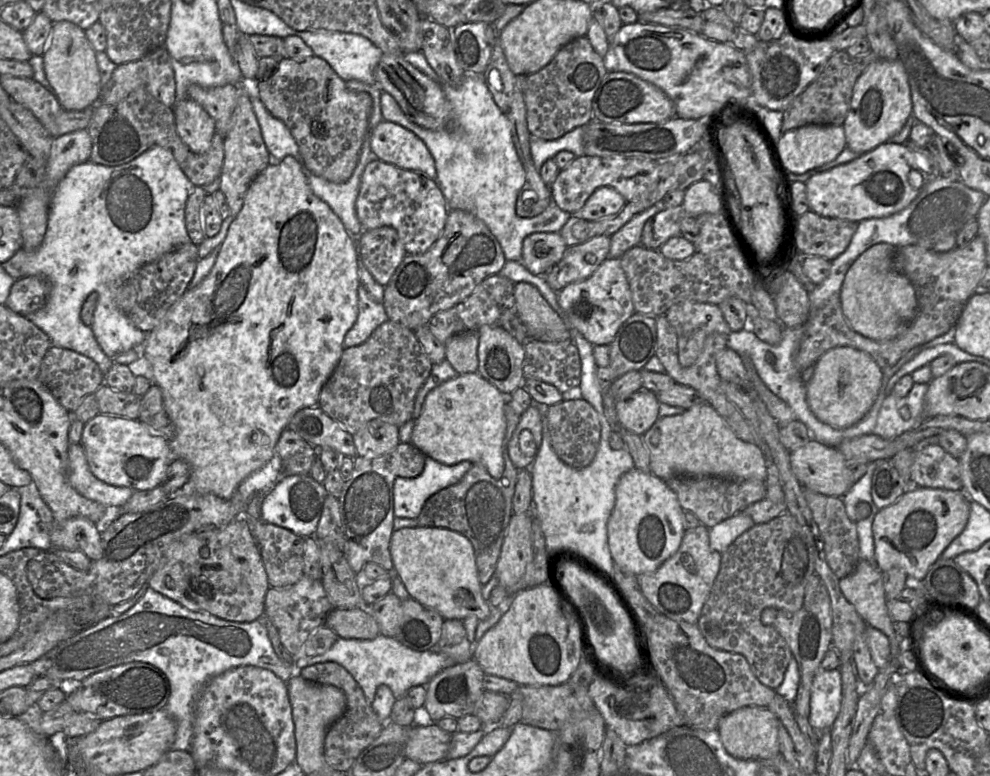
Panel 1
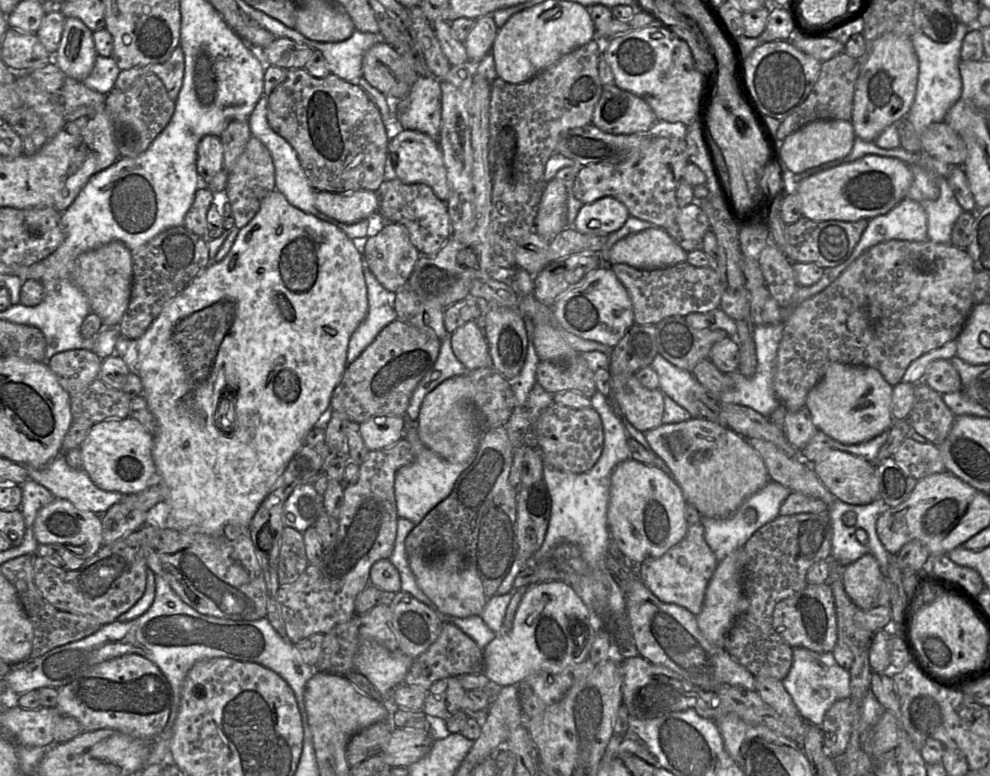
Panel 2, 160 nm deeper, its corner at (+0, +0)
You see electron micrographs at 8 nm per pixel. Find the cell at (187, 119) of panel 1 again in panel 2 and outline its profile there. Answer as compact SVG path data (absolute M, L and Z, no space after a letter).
M204 136L197 147L197 171L202 184L207 184L223 170L223 145L220 137Z

